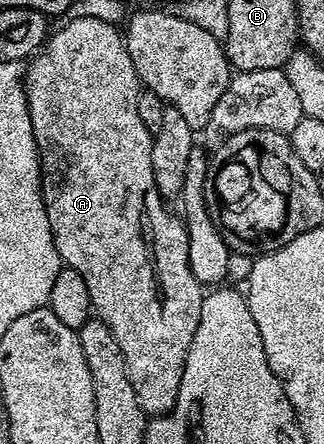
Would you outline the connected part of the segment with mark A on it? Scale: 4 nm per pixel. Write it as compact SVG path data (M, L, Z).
M72 16L68 25L48 36L44 46L35 54L25 69L25 88L27 106L33 123L33 139L39 148L39 172L43 179L43 202L49 215L49 227L53 231L53 243L57 247L59 257L64 266L85 279L85 287L89 287L89 299L94 316L113 331L113 339L117 339L117 347L121 347L121 355L125 359L125 367L129 375L129 383L133 383L133 391L137 391L137 403L141 403L143 412L148 415L167 415L175 408L177 391L181 387L181 375L185 371L185 359L189 355L189 343L193 343L193 335L197 332L197 323L201 323L201 303L205 289L194 277L190 269L189 251L187 250L187 231L184 222L178 216L171 217L166 209L165 198L160 193L153 177L153 135L141 123L141 115L137 115L137 99L141 92L139 76L133 67L133 59L129 59L127 43L122 32L114 29L110 20L101 17Z

